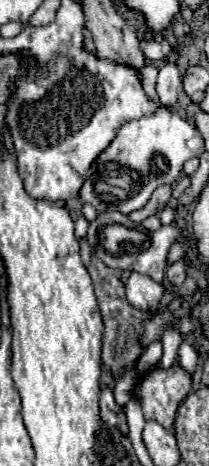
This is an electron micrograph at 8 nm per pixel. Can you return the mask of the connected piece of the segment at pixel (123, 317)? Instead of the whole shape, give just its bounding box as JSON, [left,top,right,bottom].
[80,239,180,377]

